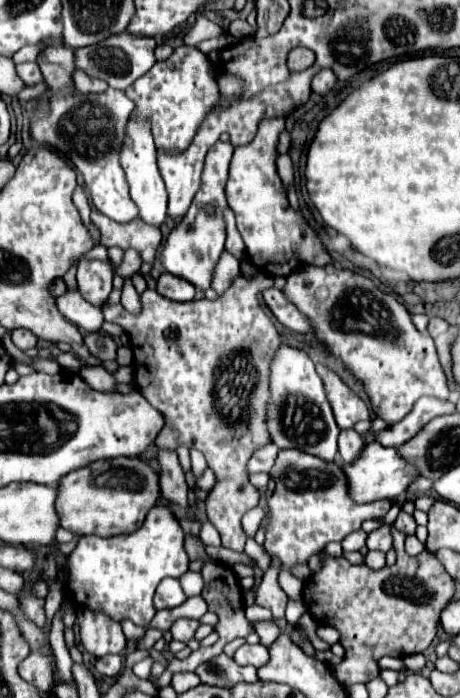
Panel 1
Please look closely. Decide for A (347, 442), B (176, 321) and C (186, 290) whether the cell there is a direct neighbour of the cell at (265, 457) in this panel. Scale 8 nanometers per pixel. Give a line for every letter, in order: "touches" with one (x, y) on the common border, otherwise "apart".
A: apart
B: touches (251, 456)
C: apart

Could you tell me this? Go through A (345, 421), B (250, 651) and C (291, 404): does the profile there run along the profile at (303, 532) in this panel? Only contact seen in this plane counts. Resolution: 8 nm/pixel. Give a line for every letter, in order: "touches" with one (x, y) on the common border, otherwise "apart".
A: apart
B: apart
C: touches (309, 452)

